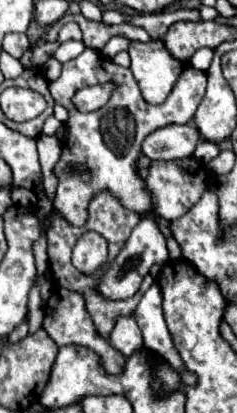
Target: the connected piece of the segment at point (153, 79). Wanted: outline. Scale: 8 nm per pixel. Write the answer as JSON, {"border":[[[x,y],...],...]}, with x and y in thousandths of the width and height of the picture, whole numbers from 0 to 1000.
{"border":[[[671,97],[620,107],[553,102],[544,136],[553,169],[586,199],[603,237],[646,257],[679,252],[772,174],[772,155],[755,155],[755,145],[738,145]]]}

